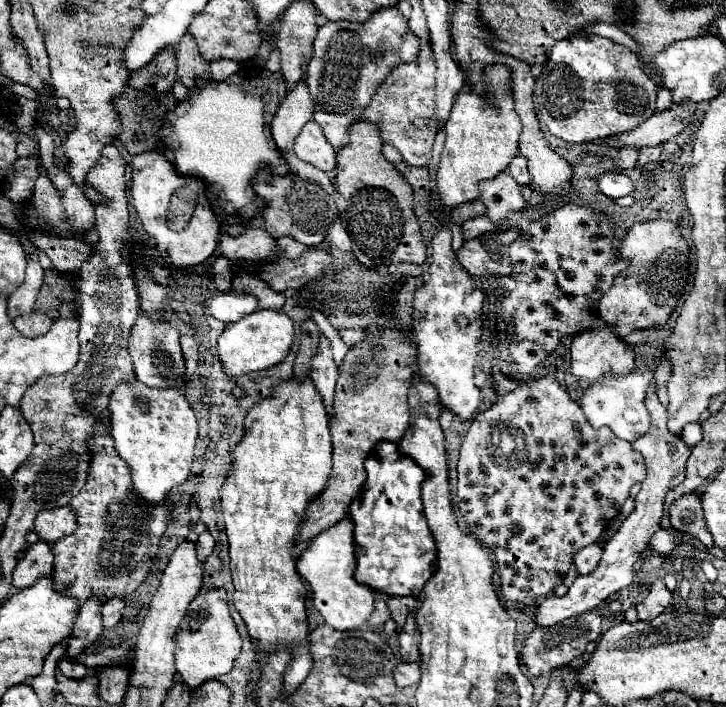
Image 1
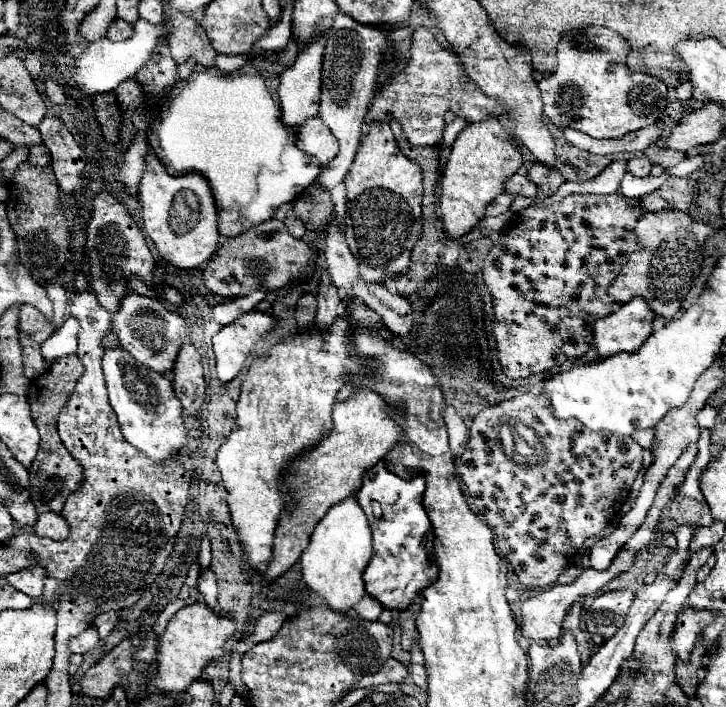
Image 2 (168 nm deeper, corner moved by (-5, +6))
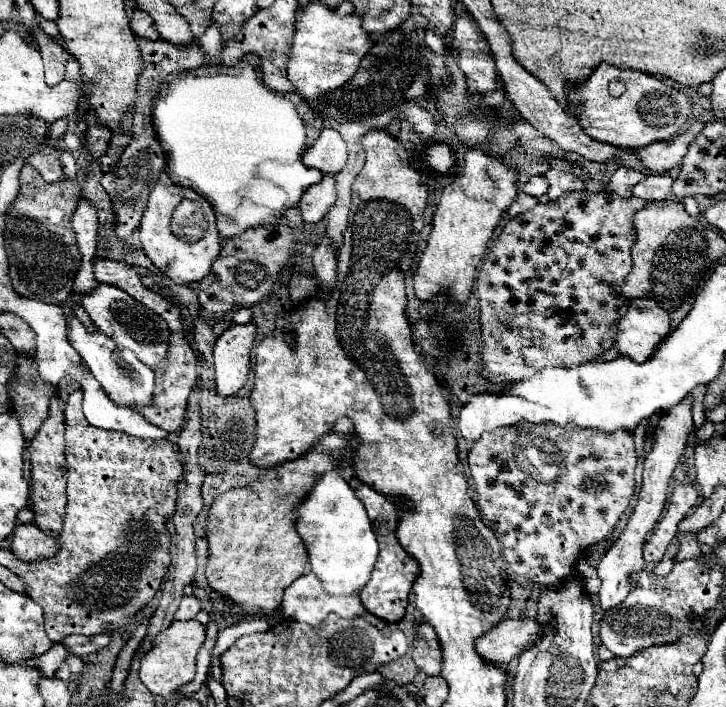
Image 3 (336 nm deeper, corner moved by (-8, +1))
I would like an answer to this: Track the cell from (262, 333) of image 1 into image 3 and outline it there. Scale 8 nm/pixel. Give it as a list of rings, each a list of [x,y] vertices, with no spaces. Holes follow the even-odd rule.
[[[253,323],[233,325],[215,341],[215,383],[221,395],[233,395],[245,385],[255,331]]]

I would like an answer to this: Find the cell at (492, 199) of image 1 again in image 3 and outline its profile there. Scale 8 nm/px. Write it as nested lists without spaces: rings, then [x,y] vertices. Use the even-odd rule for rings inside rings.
[[[531,177],[527,183],[523,183],[521,191],[533,197],[541,197],[547,193],[547,181],[543,177]]]

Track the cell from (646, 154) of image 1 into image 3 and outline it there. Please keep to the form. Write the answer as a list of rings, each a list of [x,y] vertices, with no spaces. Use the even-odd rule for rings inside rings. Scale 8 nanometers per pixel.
[[[619,167],[615,171],[615,175],[611,177],[611,183],[607,189],[621,195],[621,197],[631,197],[633,185],[637,185],[641,179],[645,179],[645,175],[641,171],[635,171],[629,167]]]

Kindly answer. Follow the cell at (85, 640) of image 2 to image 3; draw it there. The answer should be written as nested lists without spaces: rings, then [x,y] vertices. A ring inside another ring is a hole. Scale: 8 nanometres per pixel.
[[[53,643],[47,653],[39,655],[39,661],[35,661],[35,665],[39,665],[39,669],[43,669],[43,675],[51,677],[65,663],[67,657],[69,657],[67,647],[61,643]]]

